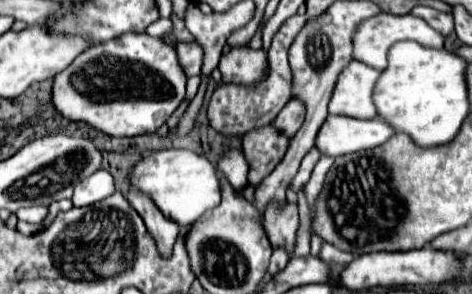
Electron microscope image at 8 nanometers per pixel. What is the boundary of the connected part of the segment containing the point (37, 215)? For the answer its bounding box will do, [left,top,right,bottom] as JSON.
[17,207,47,223]

